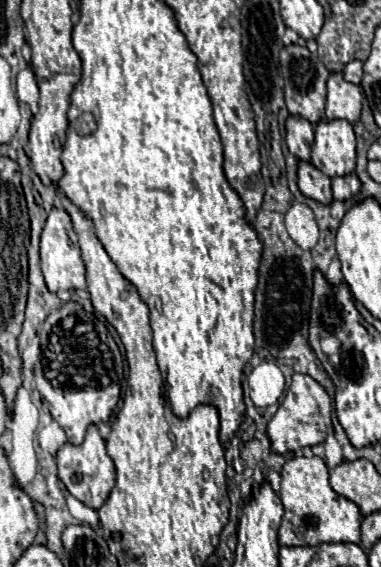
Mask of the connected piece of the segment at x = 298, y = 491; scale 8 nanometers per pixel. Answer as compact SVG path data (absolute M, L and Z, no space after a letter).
M294 456L282 466L280 502L284 506L278 540L284 546L318 546L324 542L360 544L360 510L354 502L336 494L328 484L328 468L318 456Z

